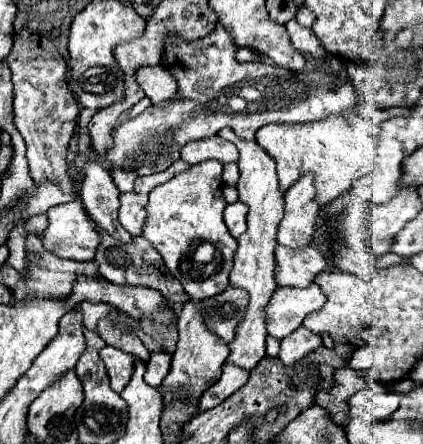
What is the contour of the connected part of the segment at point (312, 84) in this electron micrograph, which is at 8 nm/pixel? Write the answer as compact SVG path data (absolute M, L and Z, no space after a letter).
M221 22L201 40L187 42L181 36L165 36L161 66L179 66L169 70L177 80L177 96L165 104L151 106L141 116L123 122L113 132L113 148L103 156L109 168L139 170L141 176L163 172L177 158L183 144L217 134L229 126L237 136L253 140L255 132L271 122L309 122L323 120L329 114L353 110L355 92L345 76L333 76L325 70L289 72L271 64L241 64L235 60L237 44Z

